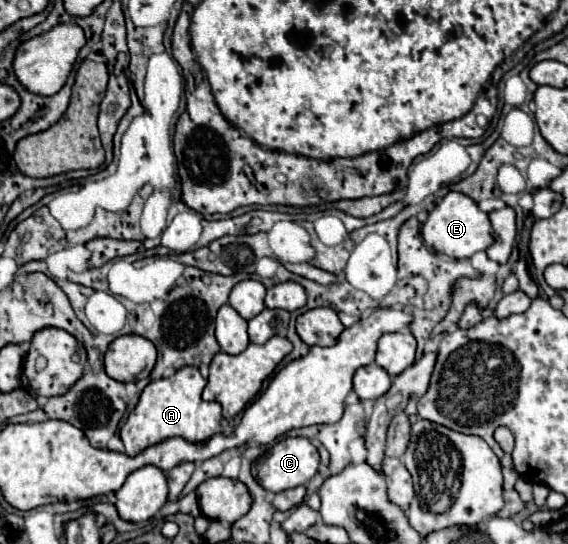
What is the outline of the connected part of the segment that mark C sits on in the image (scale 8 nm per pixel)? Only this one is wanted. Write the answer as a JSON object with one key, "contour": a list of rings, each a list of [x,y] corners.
{"contour":[[[287,437],[257,463],[257,481],[265,491],[281,493],[305,485],[319,467],[317,447],[305,437]]]}

